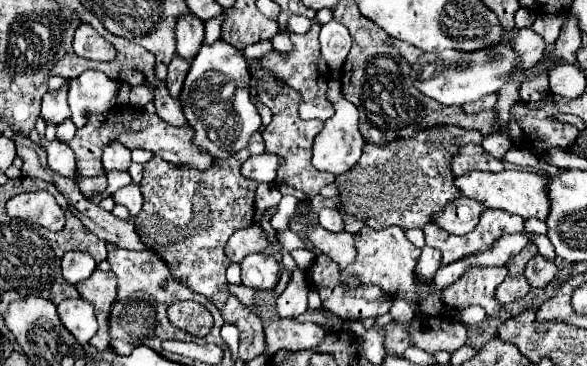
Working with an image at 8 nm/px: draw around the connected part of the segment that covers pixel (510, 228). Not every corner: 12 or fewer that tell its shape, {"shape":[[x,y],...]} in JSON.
{"shape":[[485,210],[465,236],[427,224],[427,246],[441,266],[489,250],[503,234],[523,232],[525,220]]}

